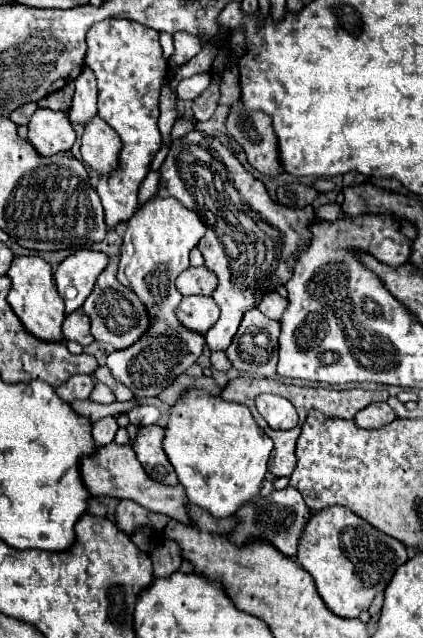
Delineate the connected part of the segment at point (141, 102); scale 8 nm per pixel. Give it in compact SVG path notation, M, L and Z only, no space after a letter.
M109 18L101 20L89 30L87 46L89 50L85 56L85 64L95 72L95 78L97 78L99 116L121 136L121 142L123 142L123 150L119 154L121 156L119 170L109 176L101 176L97 182L97 194L105 208L105 222L109 228L115 228L119 222L129 220L133 212L137 210L137 188L141 180L147 176L149 164L161 148L157 118L159 118L159 90L167 74L167 62L163 60L163 50L159 46L159 32L133 20L109 20Z

